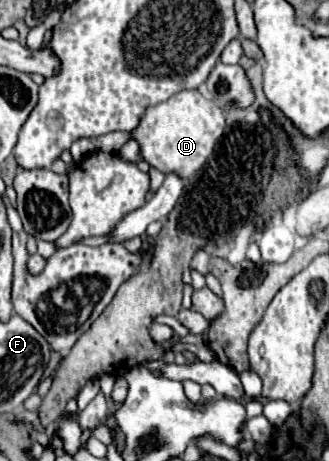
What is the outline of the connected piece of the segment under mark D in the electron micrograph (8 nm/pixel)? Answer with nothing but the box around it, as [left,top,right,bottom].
[134,90,224,180]

